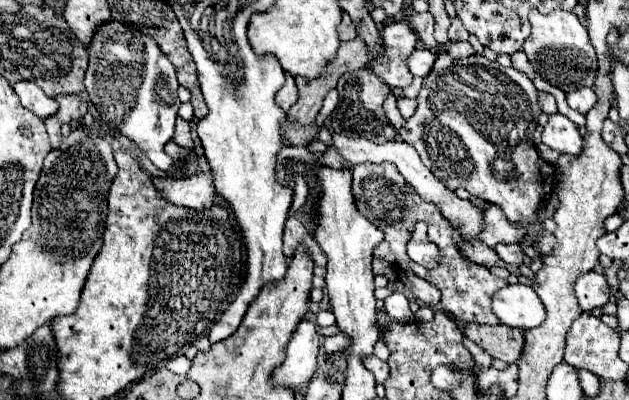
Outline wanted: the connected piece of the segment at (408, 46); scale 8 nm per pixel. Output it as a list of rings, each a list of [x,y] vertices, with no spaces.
[[[390,22],[390,24],[386,24],[386,26],[380,30],[380,36],[382,36],[382,46],[384,46],[384,50],[382,50],[382,54],[380,54],[378,58],[370,60],[368,68],[370,68],[378,78],[382,78],[390,88],[394,88],[394,90],[404,90],[406,86],[412,84],[412,74],[410,74],[410,70],[408,70],[408,58],[410,58],[410,54],[414,52],[418,38],[416,38],[416,34],[412,34],[412,30],[408,30],[406,22]]]

